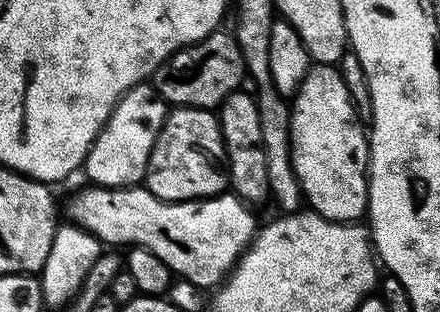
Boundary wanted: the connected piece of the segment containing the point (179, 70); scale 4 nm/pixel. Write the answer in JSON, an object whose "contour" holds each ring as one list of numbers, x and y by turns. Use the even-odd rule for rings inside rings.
{"contour":[[215,30,197,44,178,49,173,57,159,66,152,77,154,91,166,101,167,105,179,108,209,108,217,109,223,100,243,87,242,80,247,79,244,54,240,54,238,39,229,31]]}

